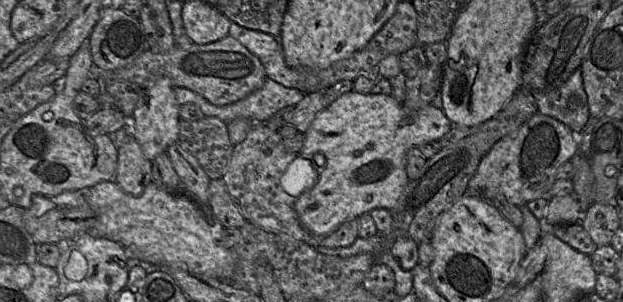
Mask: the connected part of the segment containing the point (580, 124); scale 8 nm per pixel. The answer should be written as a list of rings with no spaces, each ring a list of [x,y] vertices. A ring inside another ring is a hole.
[[[581,66],[560,87],[531,93],[537,102],[539,113],[557,119],[575,134],[579,134],[592,117]]]

